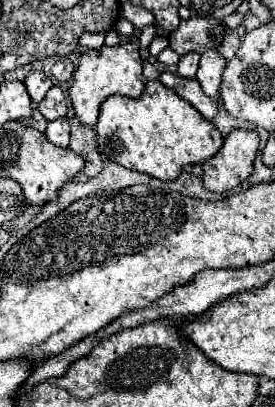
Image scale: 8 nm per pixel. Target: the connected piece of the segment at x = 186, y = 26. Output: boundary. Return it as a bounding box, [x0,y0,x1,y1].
[170,16,226,56]

